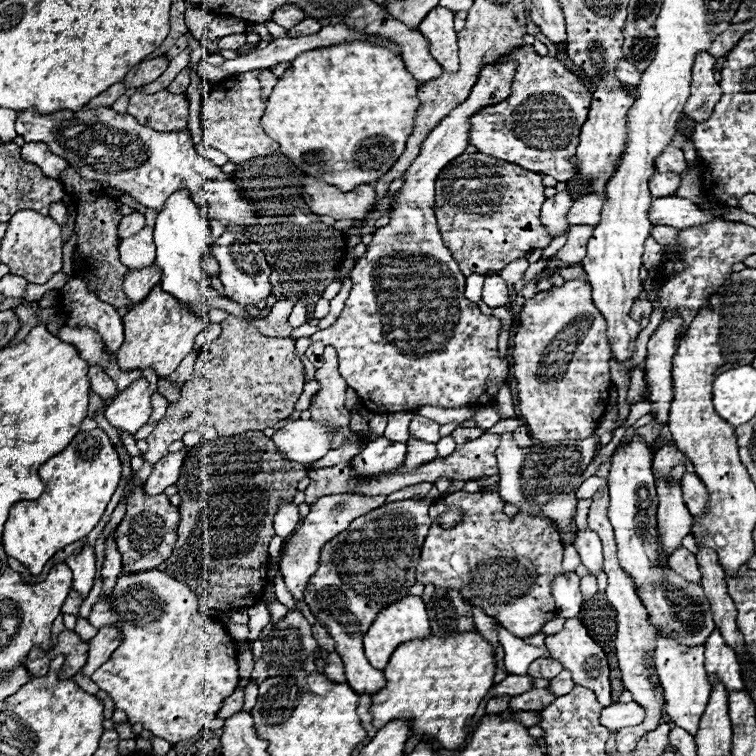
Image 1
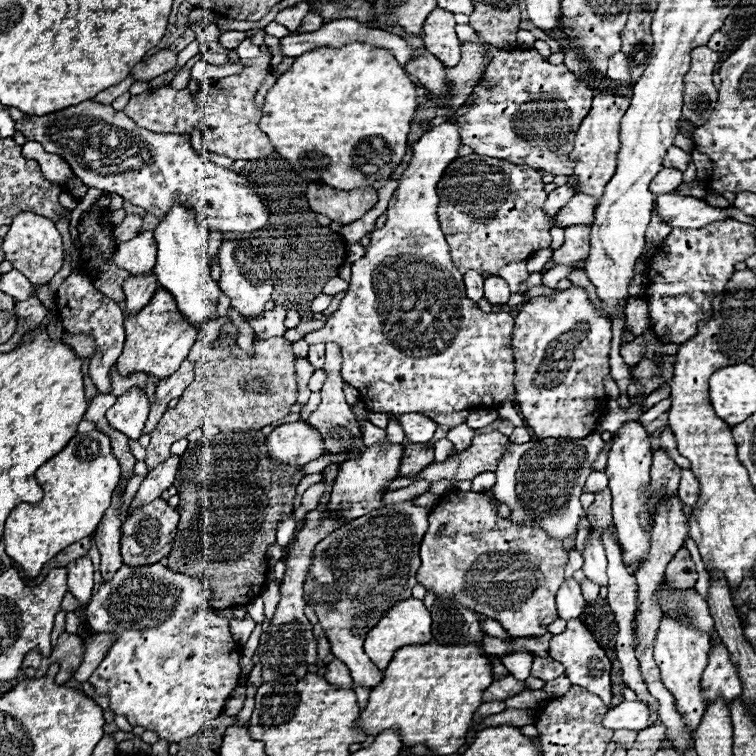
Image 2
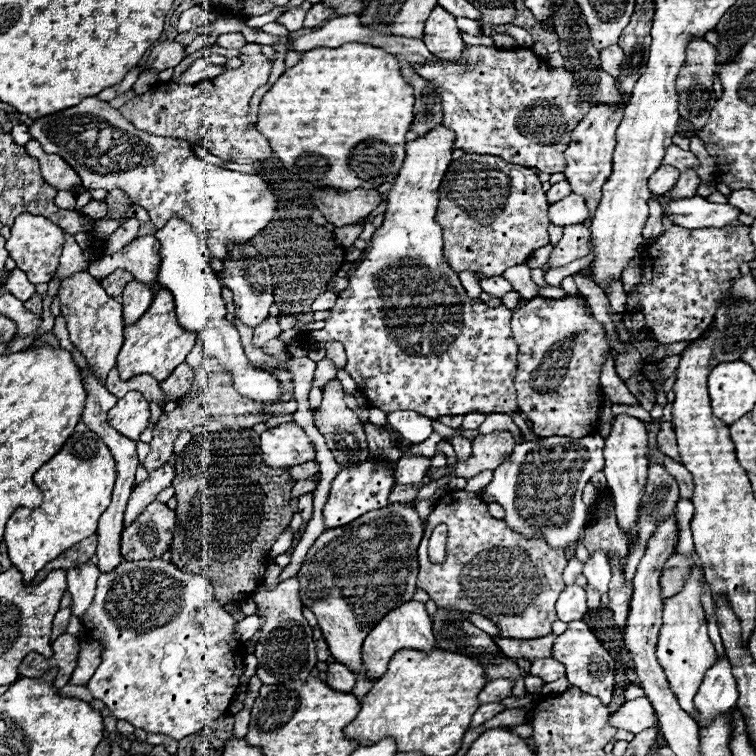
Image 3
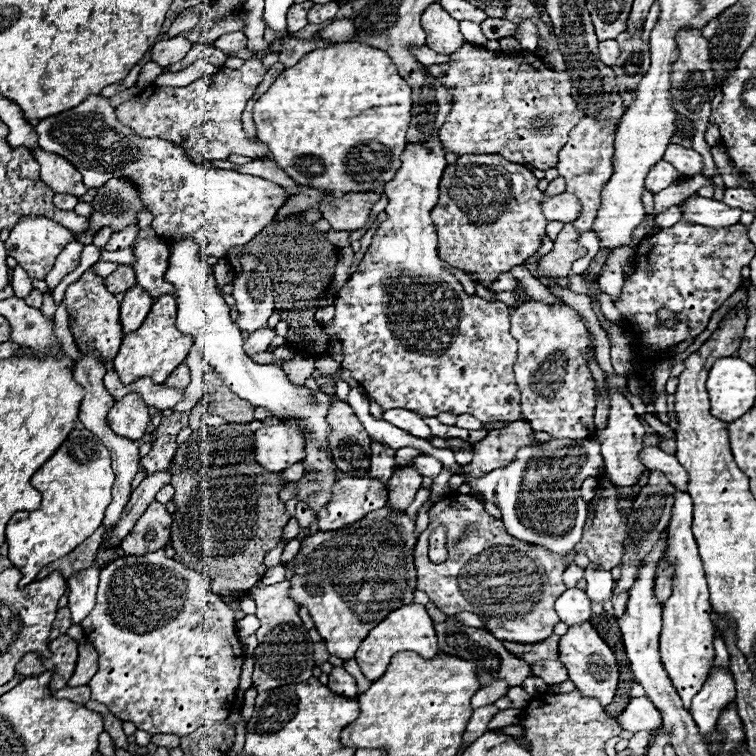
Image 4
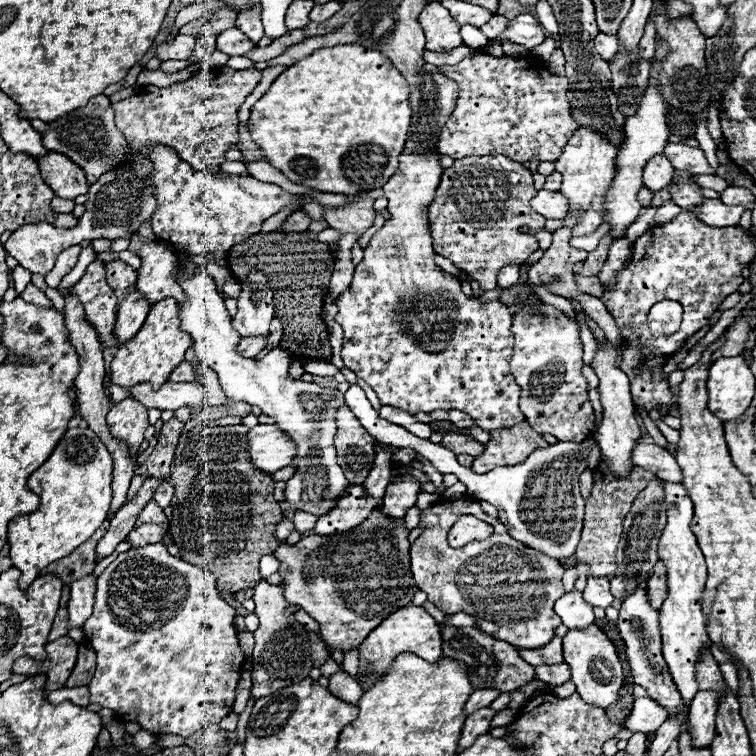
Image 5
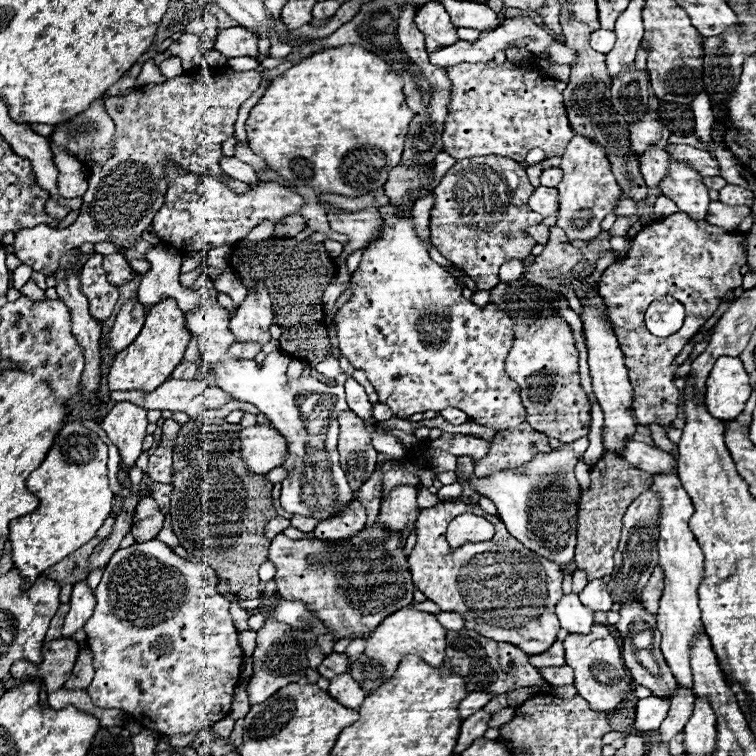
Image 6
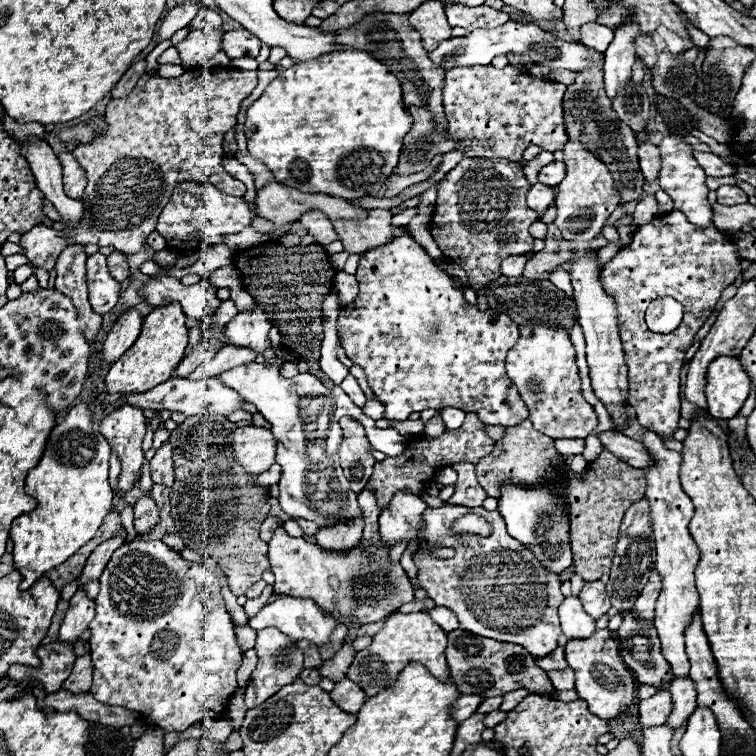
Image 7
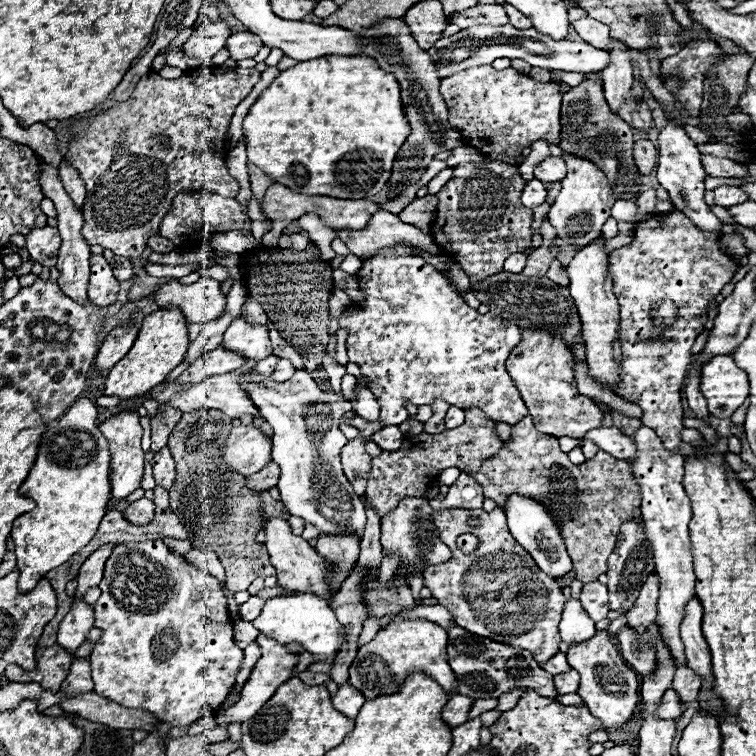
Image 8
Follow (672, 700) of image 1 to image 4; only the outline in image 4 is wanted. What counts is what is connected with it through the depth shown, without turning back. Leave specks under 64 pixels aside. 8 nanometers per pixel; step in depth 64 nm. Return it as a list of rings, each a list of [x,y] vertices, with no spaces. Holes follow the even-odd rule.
[[[676,492],[672,520],[668,524],[668,548],[664,556],[666,560],[674,562],[676,576],[674,576],[672,596],[664,602],[664,614],[662,614],[664,626],[660,632],[660,660],[672,680],[672,686],[682,698],[682,704],[686,710],[690,710],[690,702],[694,694],[702,688],[710,668],[714,666],[714,646],[712,646],[714,628],[708,614],[708,608],[710,608],[708,586],[706,586],[702,560],[698,556],[698,548],[696,548],[690,524],[692,524],[692,500],[686,492]]]

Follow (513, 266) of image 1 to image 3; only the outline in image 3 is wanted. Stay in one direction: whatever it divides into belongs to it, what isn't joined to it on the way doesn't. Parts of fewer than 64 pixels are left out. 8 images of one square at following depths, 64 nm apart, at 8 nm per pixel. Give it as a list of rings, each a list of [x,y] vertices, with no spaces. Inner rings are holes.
[[[518,264],[518,266],[510,266],[504,274],[502,274],[516,292],[522,294],[524,300],[530,300],[532,296],[538,296],[538,286],[530,280],[530,268],[526,264]]]

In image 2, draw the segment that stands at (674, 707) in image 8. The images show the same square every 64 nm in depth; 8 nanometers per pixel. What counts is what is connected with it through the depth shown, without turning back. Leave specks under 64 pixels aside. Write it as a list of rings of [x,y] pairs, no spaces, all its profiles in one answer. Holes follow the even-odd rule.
[[[634,700],[634,702],[620,702],[618,706],[608,708],[604,714],[602,724],[610,730],[642,730],[648,726],[648,706]]]

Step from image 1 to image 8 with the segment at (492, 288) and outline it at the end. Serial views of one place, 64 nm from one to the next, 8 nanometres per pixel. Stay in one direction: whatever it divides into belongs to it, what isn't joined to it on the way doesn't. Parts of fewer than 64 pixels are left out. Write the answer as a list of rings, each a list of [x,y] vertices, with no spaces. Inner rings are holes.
[[[518,252],[518,254],[510,254],[504,262],[504,272],[510,272],[510,274],[520,274],[526,266],[526,252]]]

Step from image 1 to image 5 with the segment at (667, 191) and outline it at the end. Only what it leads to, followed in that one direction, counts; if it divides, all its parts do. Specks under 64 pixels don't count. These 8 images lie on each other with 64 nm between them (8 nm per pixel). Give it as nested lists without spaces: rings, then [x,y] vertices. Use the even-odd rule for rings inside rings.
[[[662,154],[654,156],[644,168],[644,186],[652,192],[658,192],[672,182],[672,176],[674,176],[674,168],[670,166],[670,160]]]

